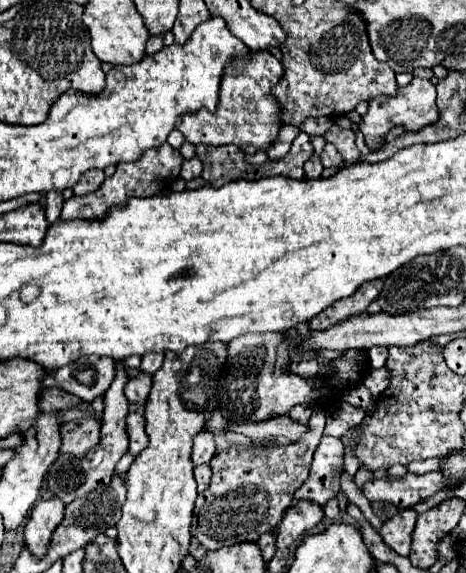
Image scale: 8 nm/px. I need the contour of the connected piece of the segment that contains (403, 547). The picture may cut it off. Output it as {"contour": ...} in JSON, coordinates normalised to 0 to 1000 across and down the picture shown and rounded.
{"contour":[[[867,888],[854,892],[841,906],[833,906],[820,923],[811,927],[820,944],[845,958],[854,969],[876,972],[880,965],[880,951],[884,951],[884,927],[888,927],[888,913],[893,913],[893,895],[884,888]]]}

